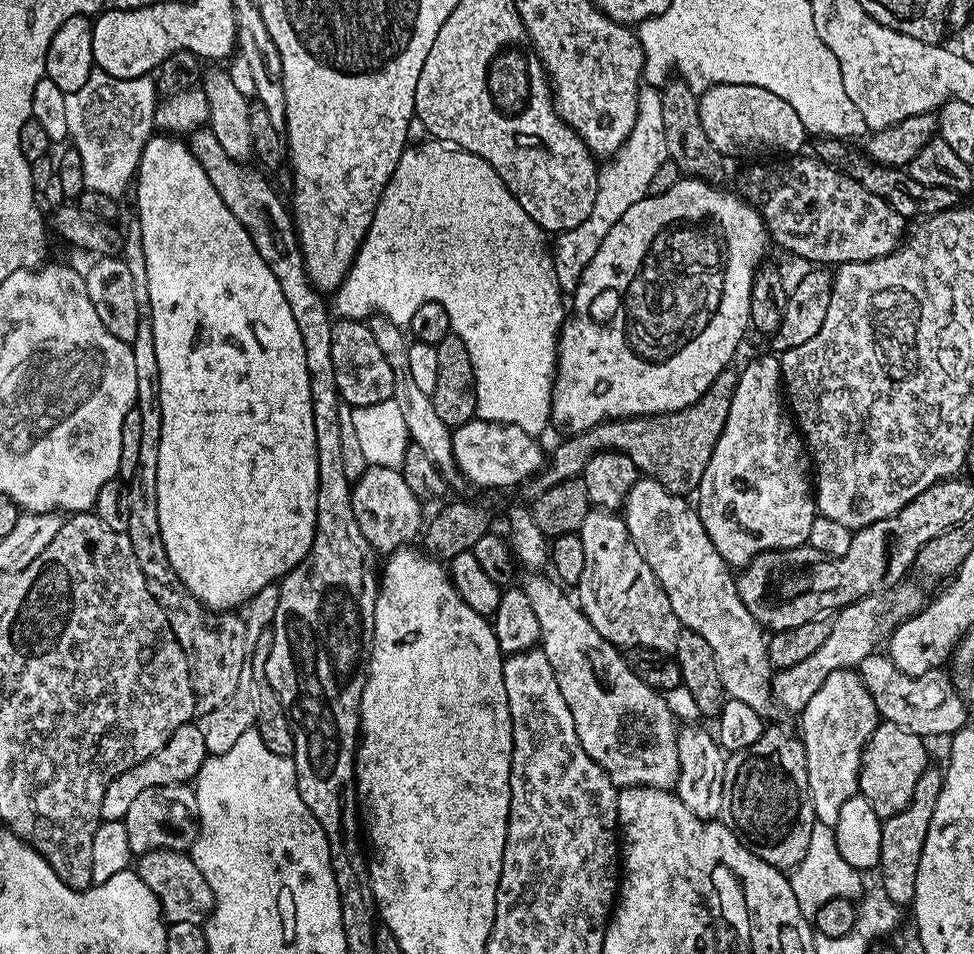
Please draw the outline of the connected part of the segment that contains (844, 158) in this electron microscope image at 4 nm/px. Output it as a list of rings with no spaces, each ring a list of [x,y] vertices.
[[[820,138],[816,144],[815,155],[824,163],[835,166],[837,169],[846,170],[851,179],[857,180],[870,194],[878,194],[889,204],[900,216],[905,218],[923,218],[933,216],[936,212],[944,212],[948,208],[955,208],[958,204],[957,193],[945,188],[931,188],[925,184],[914,182],[914,178],[908,175],[902,168],[891,168],[885,164],[876,164],[868,159],[867,155],[852,152],[848,156],[848,148],[843,139],[840,138]]]

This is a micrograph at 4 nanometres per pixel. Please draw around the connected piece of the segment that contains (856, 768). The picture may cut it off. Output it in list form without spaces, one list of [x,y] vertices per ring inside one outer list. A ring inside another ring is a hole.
[[[843,668],[834,670],[834,674],[830,674],[830,678],[822,682],[822,687],[814,693],[814,698],[810,698],[810,702],[806,702],[804,711],[799,713],[798,720],[800,720],[798,735],[804,741],[806,750],[806,774],[810,782],[810,798],[814,806],[816,823],[835,828],[842,806],[859,793],[860,763],[864,757],[864,748],[868,744],[868,739],[882,722],[880,711],[874,706],[874,698],[870,690],[866,690],[859,671]]]

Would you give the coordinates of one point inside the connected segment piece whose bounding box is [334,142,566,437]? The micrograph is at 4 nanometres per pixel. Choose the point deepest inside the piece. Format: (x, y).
(446, 228)

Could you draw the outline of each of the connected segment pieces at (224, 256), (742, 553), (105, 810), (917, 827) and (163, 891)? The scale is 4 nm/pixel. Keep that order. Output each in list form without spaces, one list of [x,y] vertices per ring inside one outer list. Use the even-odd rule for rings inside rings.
[[[153,134],[144,144],[144,149],[140,154],[140,165],[136,168],[134,177],[137,212],[135,212],[135,215],[139,219],[140,229],[142,230],[142,250],[146,250],[146,280],[150,286],[150,310],[152,311],[152,325],[154,326],[154,355],[158,358],[158,386],[160,387],[160,409],[162,410],[162,430],[160,431],[160,441],[156,447],[158,450],[156,483],[154,485],[154,493],[156,492],[156,524],[160,527],[157,529],[159,536],[162,538],[162,546],[166,546],[166,558],[170,558],[170,566],[174,570],[176,577],[184,583],[184,588],[190,590],[190,594],[194,594],[194,598],[198,598],[203,602],[206,608],[217,612],[226,612],[239,609],[239,604],[240,607],[247,605],[248,601],[254,598],[254,594],[258,594],[258,590],[262,590],[262,586],[276,584],[291,568],[296,568],[298,562],[302,562],[302,558],[306,558],[306,554],[312,545],[312,539],[316,536],[318,450],[316,449],[316,439],[314,438],[314,414],[311,411],[310,374],[306,370],[306,346],[302,346],[302,334],[298,334],[298,326],[294,322],[294,314],[290,311],[288,303],[286,303],[286,294],[282,294],[282,286],[278,286],[278,278],[274,278],[274,273],[270,271],[270,266],[266,266],[266,262],[262,262],[262,254],[258,254],[258,250],[254,250],[254,242],[250,242],[250,234],[246,234],[242,222],[238,222],[238,218],[234,218],[234,214],[230,214],[230,210],[226,210],[226,202],[222,202],[222,198],[218,198],[218,190],[214,190],[214,186],[210,186],[210,178],[206,178],[206,170],[202,170],[198,158],[194,158],[192,149],[188,147],[183,139],[177,138],[175,135],[164,135],[168,136]]]
[[[767,354],[768,356],[756,356],[744,369],[739,369],[736,377],[736,389],[734,398],[730,402],[730,414],[726,414],[726,426],[722,426],[722,434],[714,446],[714,454],[710,454],[710,462],[706,462],[706,474],[702,474],[702,482],[698,489],[700,504],[698,511],[700,521],[718,554],[733,569],[740,570],[752,563],[757,556],[766,552],[779,552],[785,548],[799,548],[807,545],[810,526],[814,526],[814,518],[818,515],[816,511],[816,498],[814,495],[814,484],[810,479],[810,453],[794,423],[793,417],[786,411],[786,400],[782,395],[782,377],[780,375],[780,356]]]
[[[189,722],[178,726],[174,734],[162,746],[162,750],[154,750],[146,762],[138,762],[138,766],[130,766],[110,786],[106,786],[106,794],[102,794],[102,806],[100,807],[100,819],[105,820],[123,820],[126,810],[142,794],[142,790],[150,790],[150,786],[170,786],[171,784],[188,784],[195,781],[196,775],[200,772],[200,767],[208,759],[210,753],[206,750],[206,740],[204,738],[204,729],[199,723]]]
[[[930,766],[918,778],[912,800],[898,814],[882,823],[882,854],[878,865],[879,887],[895,904],[911,905],[916,897],[918,862],[922,862],[922,846],[926,846],[926,834],[930,830],[930,818],[934,818],[934,806],[938,806],[938,794],[942,794],[944,773],[936,766]]]
[[[159,848],[153,852],[143,853],[139,860],[134,871],[140,875],[142,882],[146,882],[146,886],[150,886],[150,890],[154,890],[154,898],[158,898],[160,909],[164,911],[164,919],[168,924],[194,922],[203,925],[212,915],[216,899],[210,890],[210,882],[202,878],[202,870],[198,870],[188,852]]]

